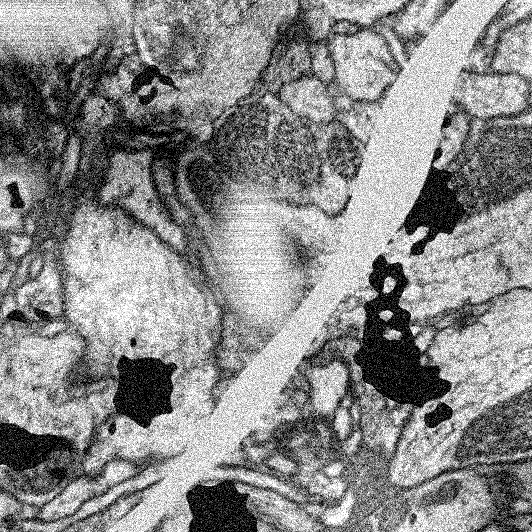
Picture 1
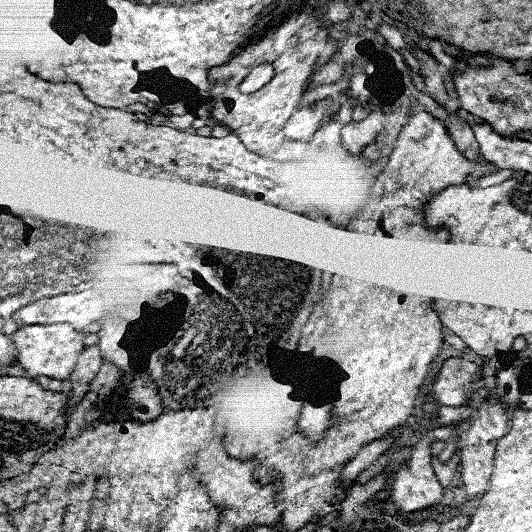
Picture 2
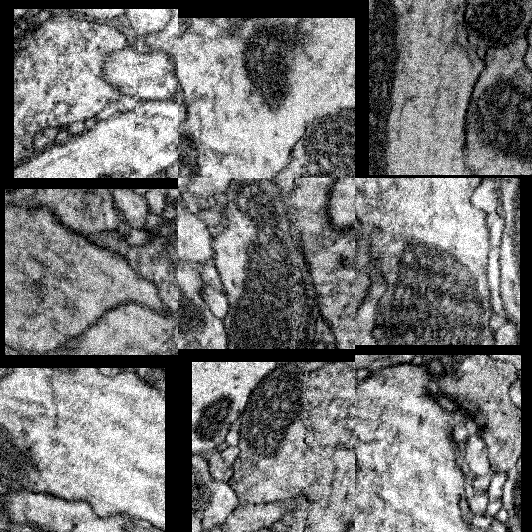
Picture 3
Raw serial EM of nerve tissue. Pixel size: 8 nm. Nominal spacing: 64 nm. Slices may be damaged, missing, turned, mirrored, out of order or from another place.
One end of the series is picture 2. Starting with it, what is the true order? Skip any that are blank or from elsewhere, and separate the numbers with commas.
2, 1, 3

